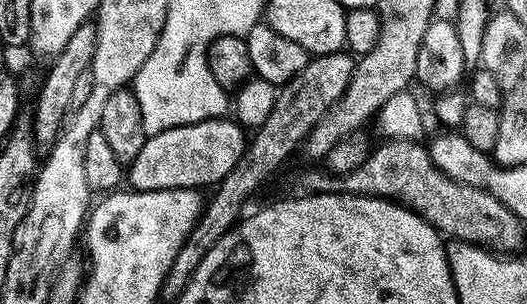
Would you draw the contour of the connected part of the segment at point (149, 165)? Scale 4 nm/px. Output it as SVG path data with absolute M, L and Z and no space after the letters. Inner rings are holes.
M226 116L156 132L149 135L144 148L136 152L136 160L128 163L129 185L135 190L213 188L228 176L228 172L232 172L247 141L247 131Z

